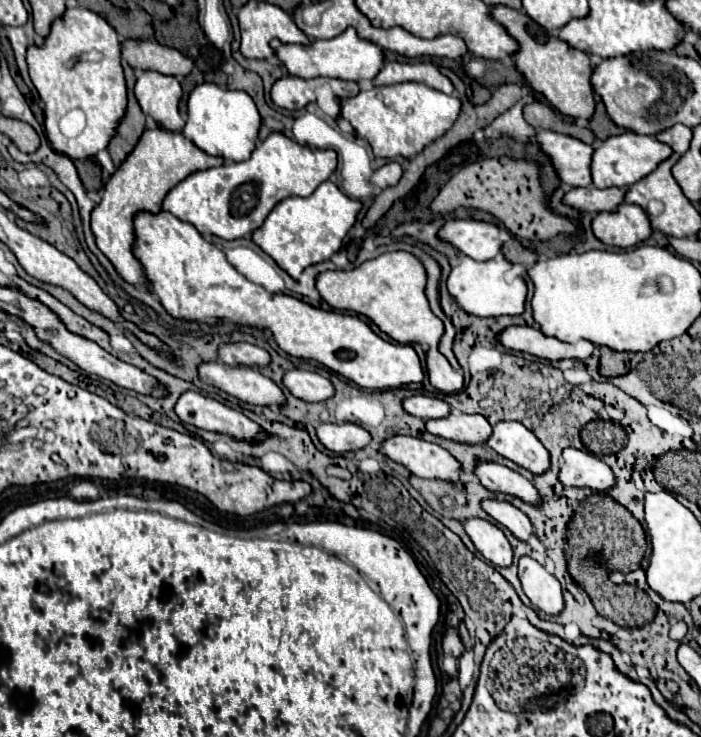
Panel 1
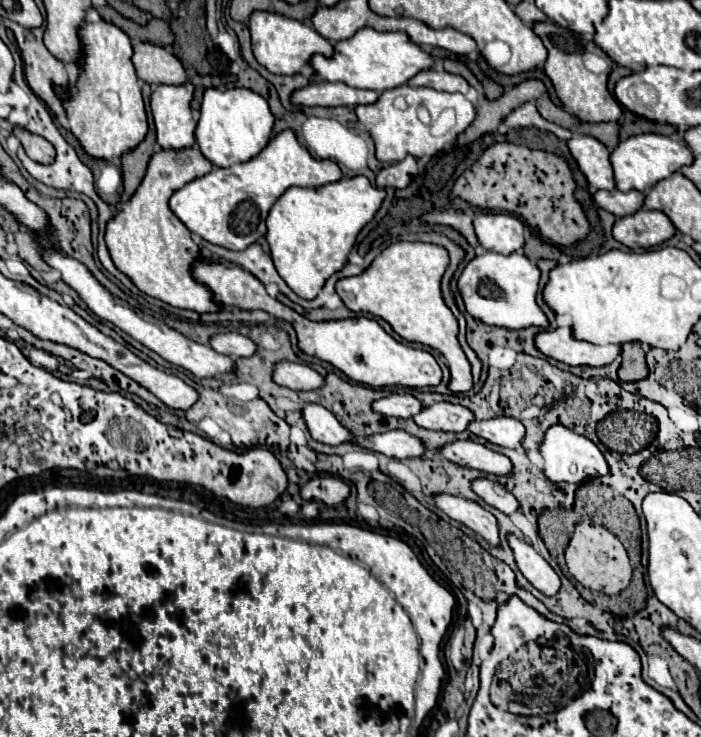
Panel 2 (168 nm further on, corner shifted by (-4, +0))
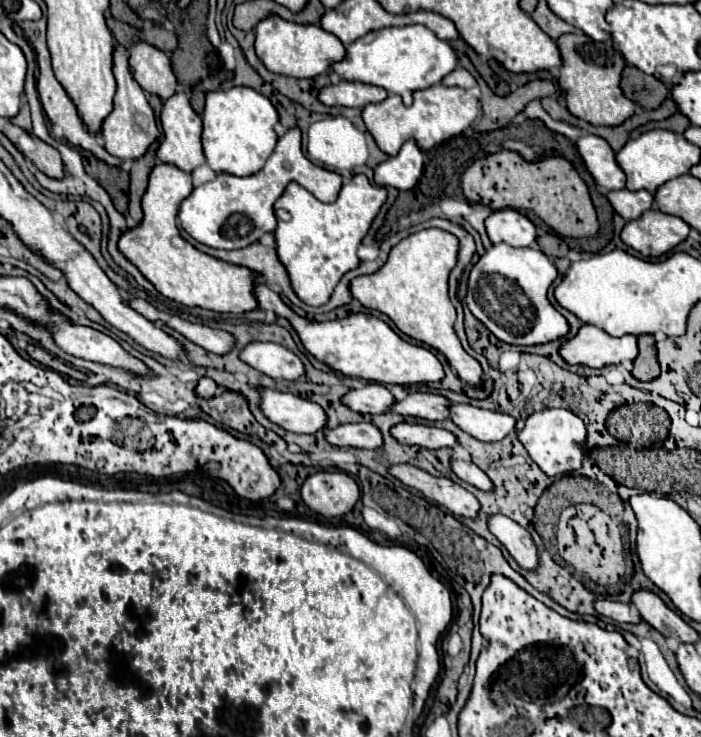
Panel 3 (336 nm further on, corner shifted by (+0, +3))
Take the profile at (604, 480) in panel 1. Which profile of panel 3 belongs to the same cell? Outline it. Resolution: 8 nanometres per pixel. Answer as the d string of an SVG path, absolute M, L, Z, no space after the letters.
M544 409L540 413L534 413L528 417L526 427L518 433L518 439L528 449L528 455L532 461L548 475L548 477L560 477L574 473L582 467L584 459L584 443L586 443L586 425L584 421L574 415L568 409Z

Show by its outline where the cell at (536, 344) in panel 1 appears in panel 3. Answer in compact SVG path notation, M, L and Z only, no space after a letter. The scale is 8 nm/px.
M582 325L572 339L560 345L558 353L568 365L604 367L634 361L638 347L634 335L610 337L594 325Z

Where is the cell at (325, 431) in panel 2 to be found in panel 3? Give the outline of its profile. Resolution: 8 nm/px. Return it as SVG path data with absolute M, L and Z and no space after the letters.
M262 389L262 403L260 403L264 415L292 431L292 433L306 433L314 435L320 429L326 429L326 413L320 409L320 405L312 405L312 401L304 401L302 397L296 397L292 393Z

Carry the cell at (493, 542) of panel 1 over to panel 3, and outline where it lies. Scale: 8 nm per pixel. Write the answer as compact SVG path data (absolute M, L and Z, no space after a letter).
M406 463L392 465L390 473L394 477L398 477L404 485L418 489L426 499L448 509L450 513L454 513L458 517L466 517L466 519L478 517L478 511L480 511L478 499L446 477L428 475L426 471L420 471L418 467L412 467Z

